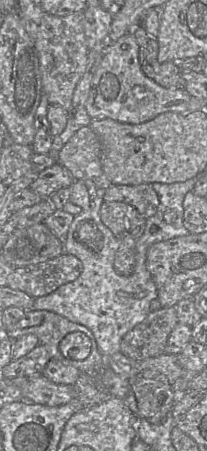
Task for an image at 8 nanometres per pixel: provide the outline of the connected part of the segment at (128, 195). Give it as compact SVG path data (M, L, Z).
M153 183L138 185L114 185L106 189L104 201L124 202L133 206L145 219L153 216L159 205L159 198Z

